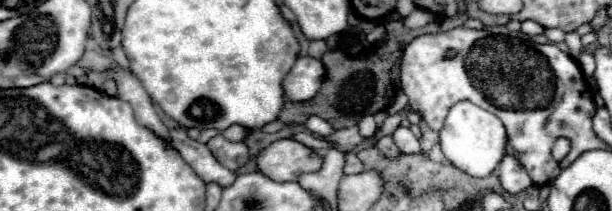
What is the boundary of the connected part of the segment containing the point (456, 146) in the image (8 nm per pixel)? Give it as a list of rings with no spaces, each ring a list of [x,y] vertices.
[[[462,100],[456,102],[446,120],[444,126],[440,130],[440,146],[444,156],[462,172],[470,174],[470,176],[490,176],[494,172],[494,168],[500,164],[504,152],[506,152],[506,128],[502,126],[502,122],[488,110],[472,104],[470,100]]]

